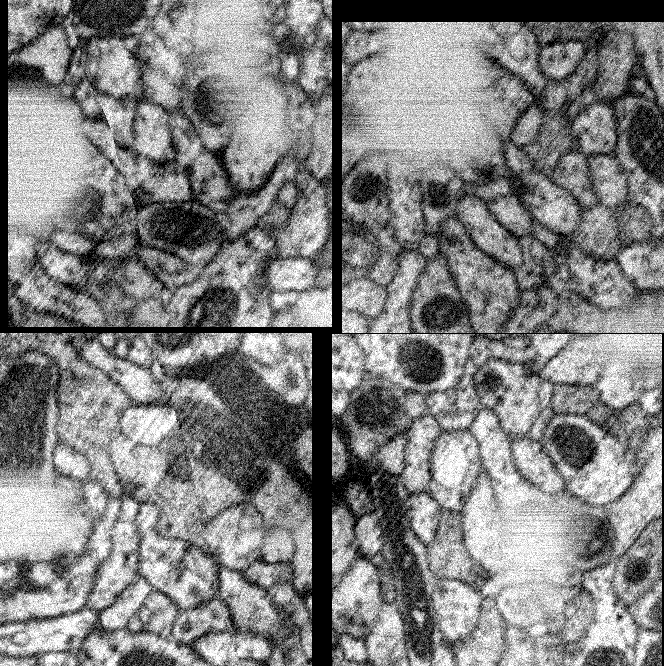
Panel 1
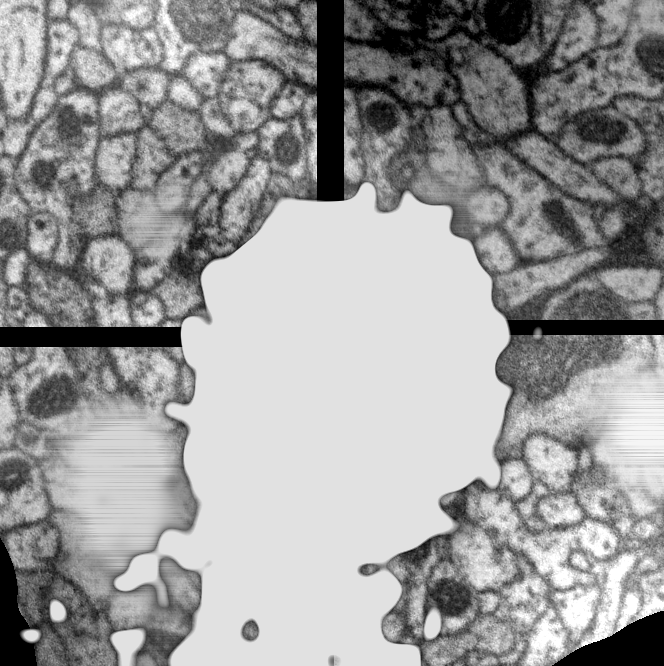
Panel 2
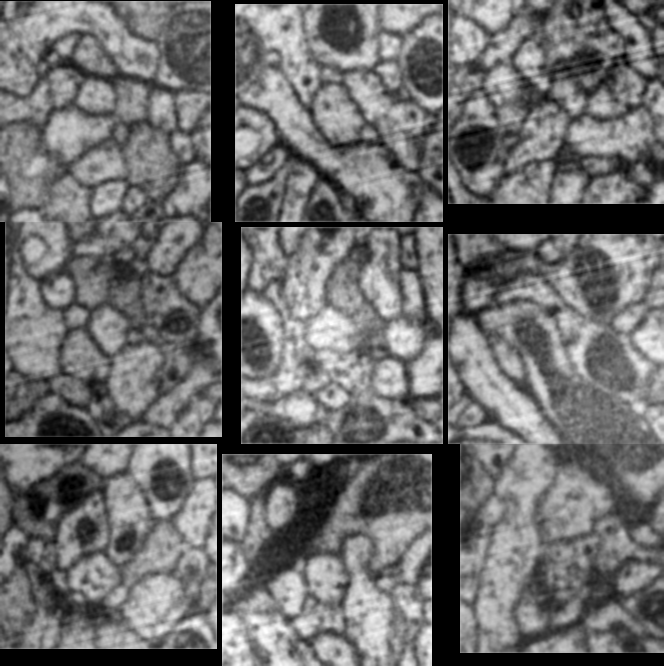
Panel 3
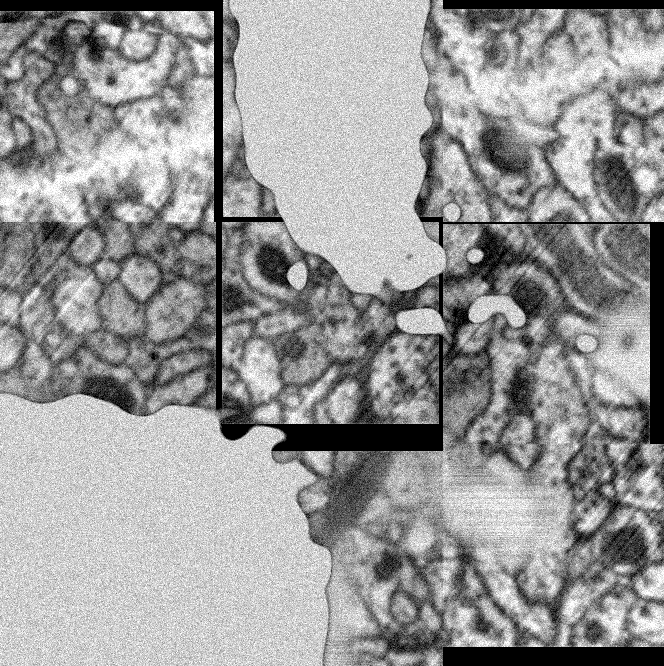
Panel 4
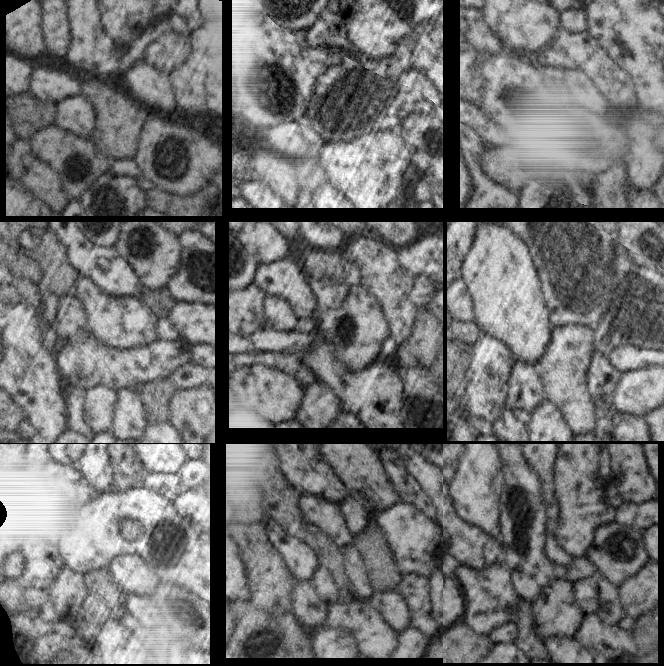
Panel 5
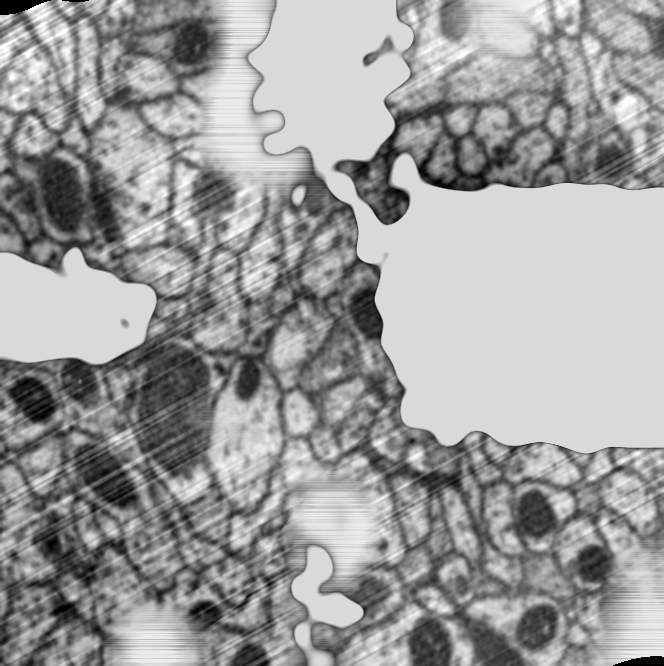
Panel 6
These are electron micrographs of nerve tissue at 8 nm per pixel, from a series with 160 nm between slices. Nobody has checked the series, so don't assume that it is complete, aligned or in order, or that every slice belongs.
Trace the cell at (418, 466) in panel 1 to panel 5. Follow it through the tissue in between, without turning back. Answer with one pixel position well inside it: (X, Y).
(281, 277)

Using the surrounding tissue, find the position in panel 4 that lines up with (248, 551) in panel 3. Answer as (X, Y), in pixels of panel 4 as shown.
(336, 476)

